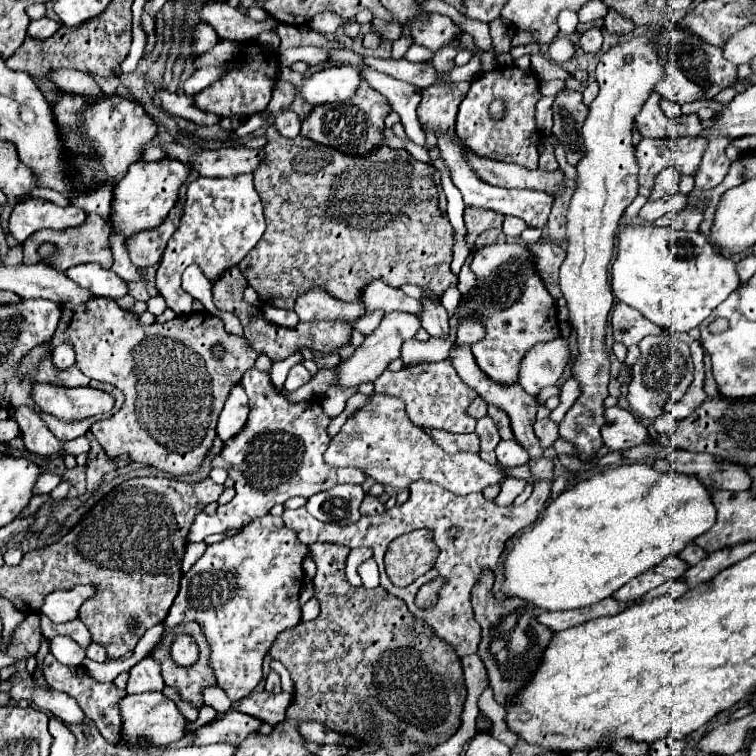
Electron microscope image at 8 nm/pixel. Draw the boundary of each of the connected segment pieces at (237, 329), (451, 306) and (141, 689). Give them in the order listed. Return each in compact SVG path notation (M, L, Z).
M212 309L212 315L218 315L218 317L220 317L224 323L224 328L228 333L244 337L243 328L238 317L230 315L230 313L226 313L226 311L218 311L218 309Z
M450 287L450 289L442 295L442 305L446 307L446 311L448 311L450 317L452 317L454 311L458 309L458 303L460 303L460 293L458 293L456 287Z
M144 657L140 663L136 663L130 669L130 679L126 691L130 695L134 693L146 693L146 691L162 691L164 679L160 675L160 665L152 657Z

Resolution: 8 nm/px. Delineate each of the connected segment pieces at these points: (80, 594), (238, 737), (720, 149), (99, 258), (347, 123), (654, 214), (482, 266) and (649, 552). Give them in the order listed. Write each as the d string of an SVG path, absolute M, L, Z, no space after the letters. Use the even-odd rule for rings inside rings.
M74 587L70 591L50 593L42 605L42 613L54 623L66 623L78 617L78 609L94 593L92 587Z
M230 711L224 717L204 725L196 731L196 745L212 745L212 743L234 743L238 749L240 743L260 731L262 719L254 719L252 715L242 715L242 711Z
M710 133L708 135L708 147L704 151L704 157L700 161L700 167L694 175L696 179L696 187L700 189L712 189L718 183L722 183L722 179L728 173L730 167L730 159L726 157L724 149L730 143L730 139L724 133Z
M89 213L87 215L86 223L74 229L64 229L64 231L54 231L54 229L42 229L36 231L34 235L30 235L24 243L24 263L40 263L40 255L36 253L38 245L42 243L52 243L58 247L58 253L50 259L50 265L58 271L66 271L74 265L80 263L98 263L104 269L110 269L112 265L112 253L110 253L110 245L108 245L108 237L110 237L111 228L100 215L96 213Z
M362 81L356 95L342 103L326 103L318 105L308 119L302 121L302 135L308 139L314 139L316 143L330 145L334 149L352 153L352 155L366 155L374 147L382 145L382 129L384 129L384 117L390 113L390 103L384 95L374 91L366 81Z
M680 192L672 196L665 196L653 202L647 202L639 212L639 217L647 222L654 222L657 217L662 217L664 214L671 212L675 207L685 207L687 198Z
M494 243L478 249L472 271L480 277L480 287L468 295L468 307L480 315L486 323L486 339L472 345L478 367L494 379L494 383L514 385L518 383L518 367L522 355L538 343L560 337L556 321L556 301L546 291L542 279L532 267L532 257L526 245L520 243Z
M642 461L610 467L562 491L560 497L544 509L534 527L516 539L512 553L506 557L506 581L502 589L506 595L518 595L548 611L588 607L610 597L630 579L654 569L668 555L680 553L714 523L716 509L710 491L696 475L656 471Z

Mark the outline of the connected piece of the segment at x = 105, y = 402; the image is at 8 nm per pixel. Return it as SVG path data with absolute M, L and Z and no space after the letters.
M36 383L32 395L42 411L64 421L102 415L114 407L114 397L98 389L50 389L50 385Z

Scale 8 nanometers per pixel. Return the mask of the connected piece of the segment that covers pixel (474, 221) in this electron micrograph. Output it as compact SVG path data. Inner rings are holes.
M466 207L464 211L464 223L466 223L466 243L472 249L478 235L484 233L486 229L496 229L502 227L504 215L490 211L490 209L478 209L478 207Z

